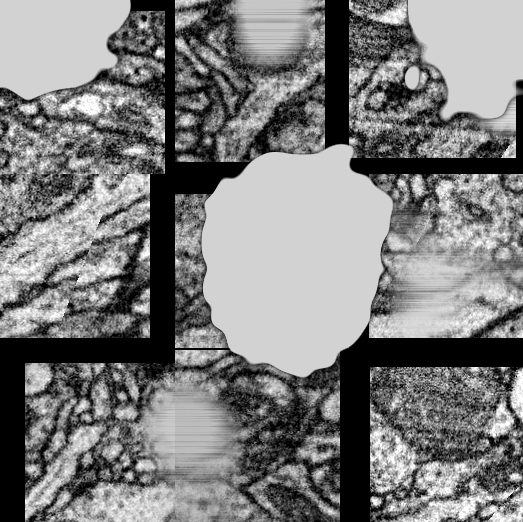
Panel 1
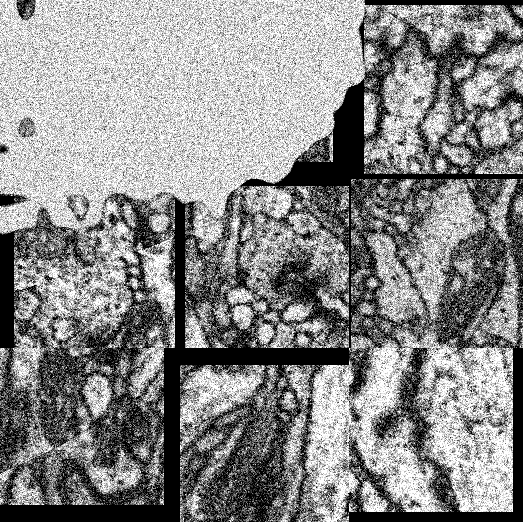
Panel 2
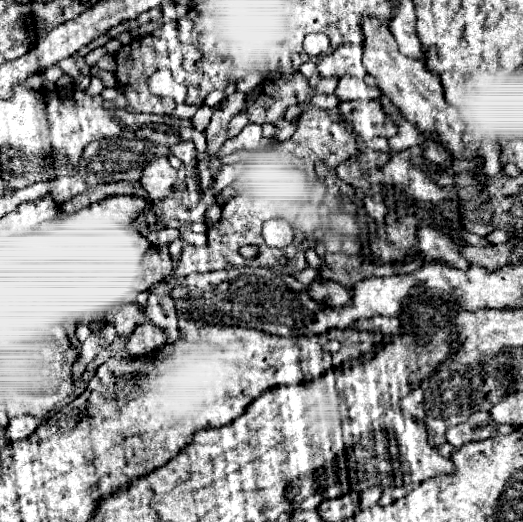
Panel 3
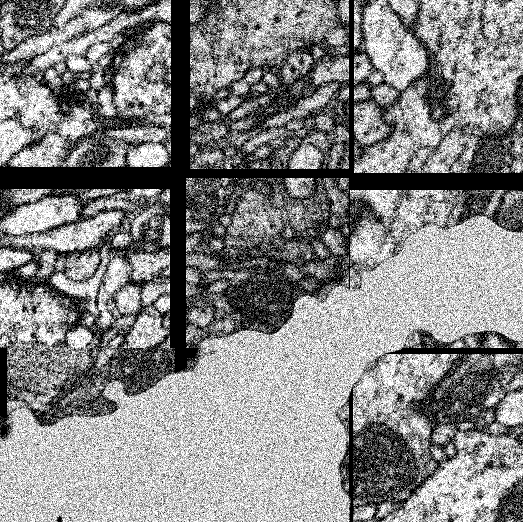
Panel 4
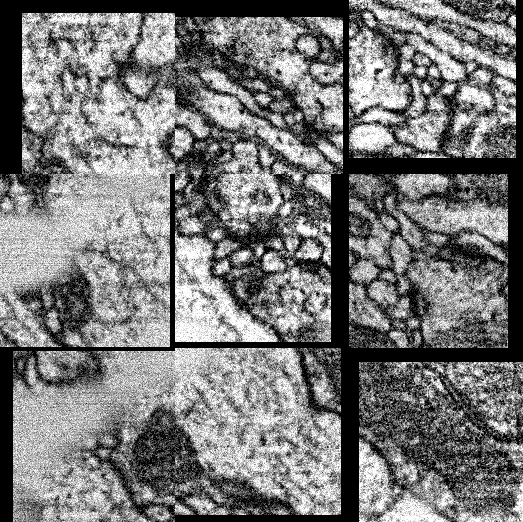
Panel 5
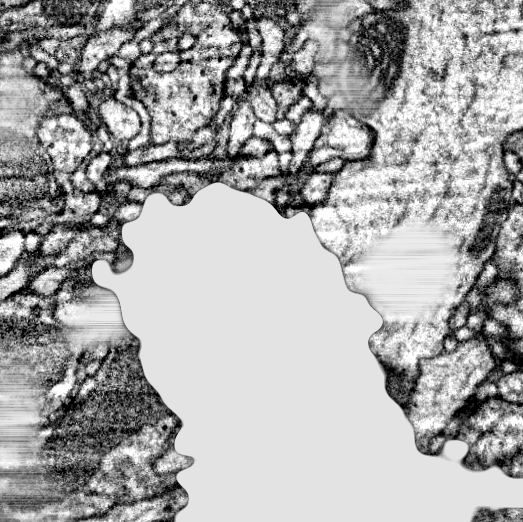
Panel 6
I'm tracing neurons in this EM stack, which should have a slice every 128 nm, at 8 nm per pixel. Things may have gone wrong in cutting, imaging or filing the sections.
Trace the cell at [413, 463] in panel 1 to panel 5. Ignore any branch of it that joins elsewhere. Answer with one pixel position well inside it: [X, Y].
[361, 71]

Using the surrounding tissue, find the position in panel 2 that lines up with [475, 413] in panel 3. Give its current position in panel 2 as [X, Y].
[126, 420]

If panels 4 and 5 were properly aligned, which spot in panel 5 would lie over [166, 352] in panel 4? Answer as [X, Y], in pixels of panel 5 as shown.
[373, 376]

